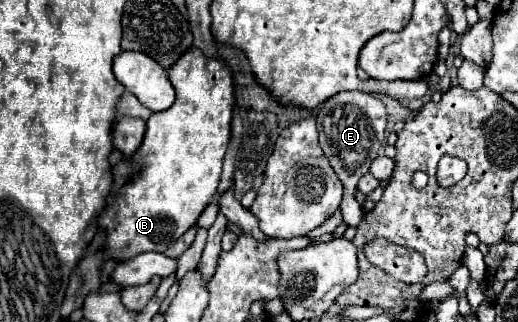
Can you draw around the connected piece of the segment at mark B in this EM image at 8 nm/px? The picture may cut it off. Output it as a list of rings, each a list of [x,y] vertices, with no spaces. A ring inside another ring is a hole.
[[[190,48],[180,60],[168,68],[168,78],[176,90],[176,102],[146,122],[146,136],[138,152],[130,160],[122,160],[112,168],[114,186],[106,200],[106,208],[98,216],[98,224],[106,228],[108,238],[104,250],[116,260],[128,260],[140,252],[164,252],[192,224],[216,194],[222,158],[230,142],[230,122],[234,112],[234,76],[222,60],[206,58],[198,48]]]

